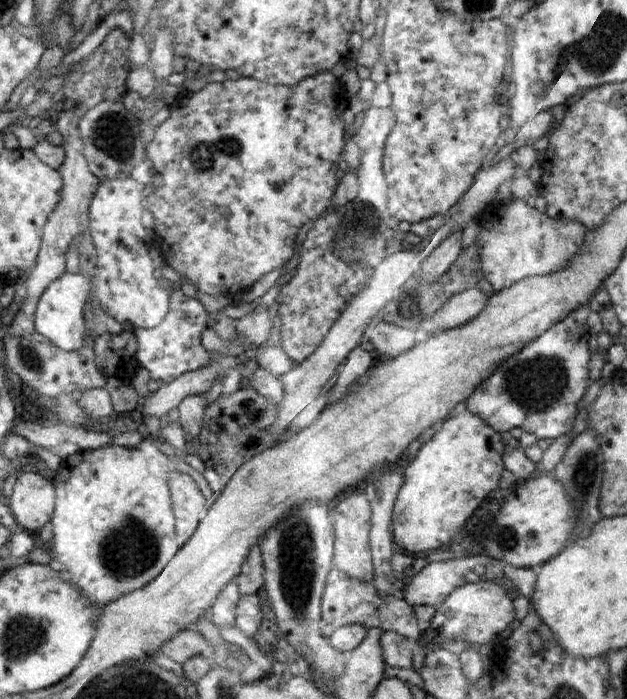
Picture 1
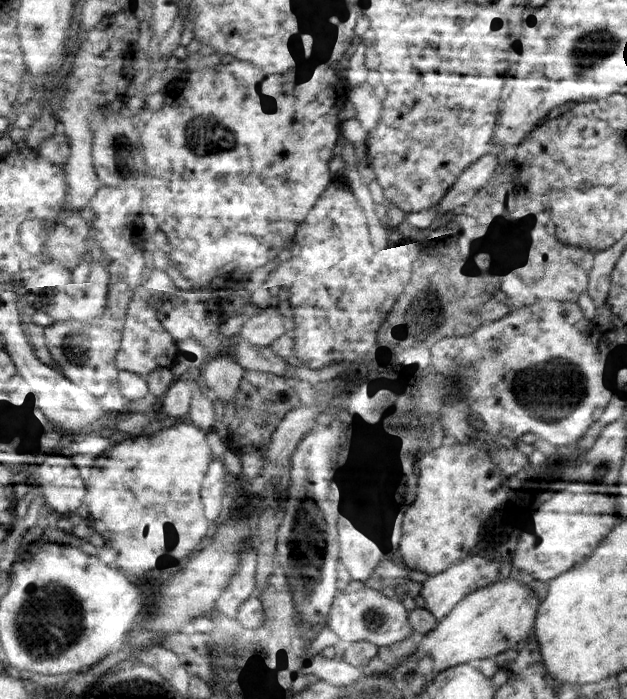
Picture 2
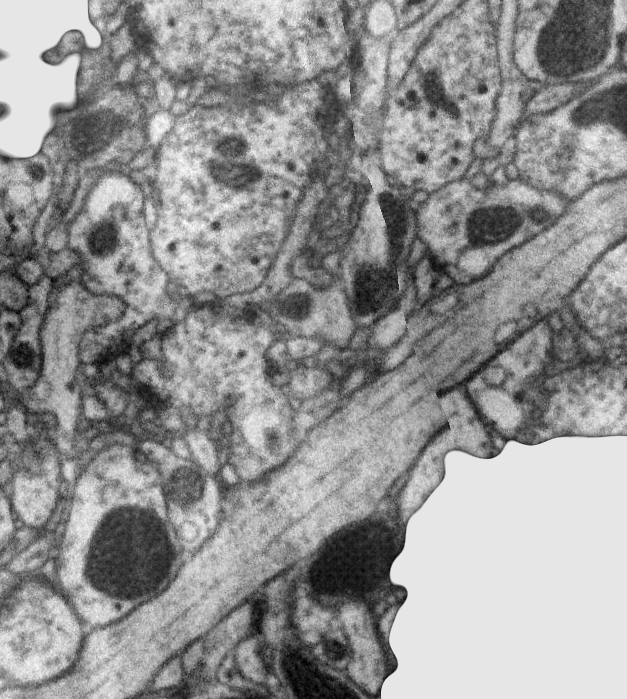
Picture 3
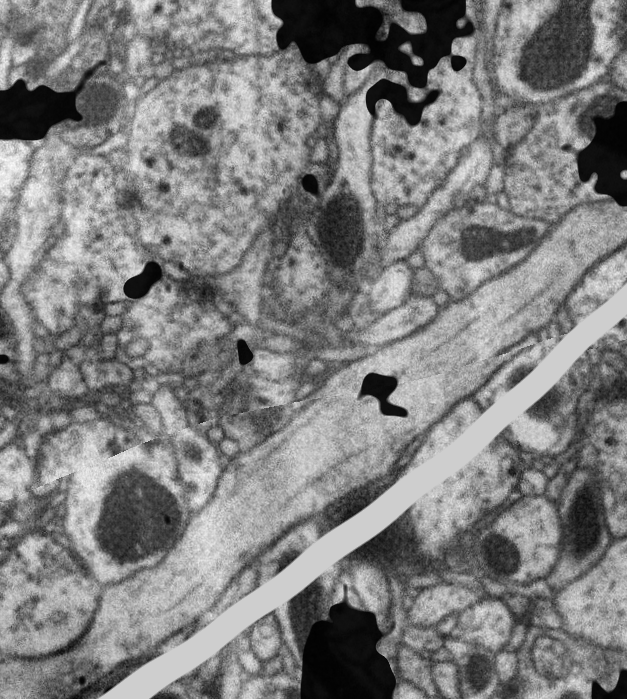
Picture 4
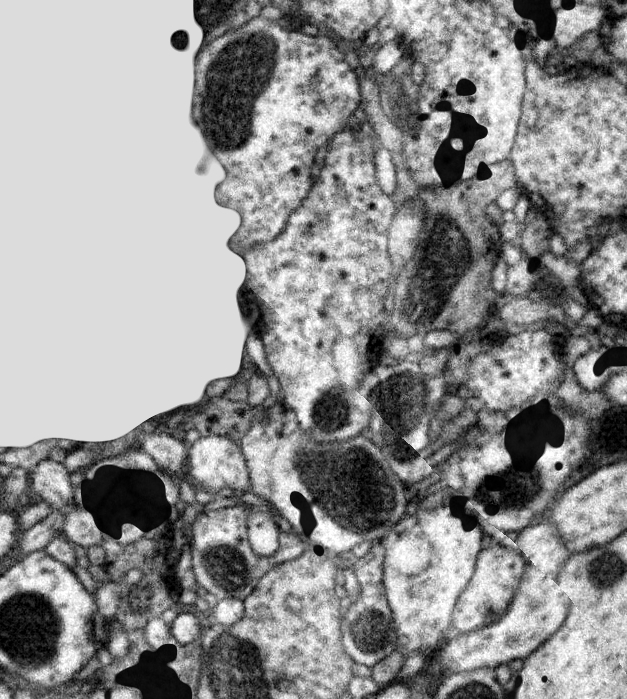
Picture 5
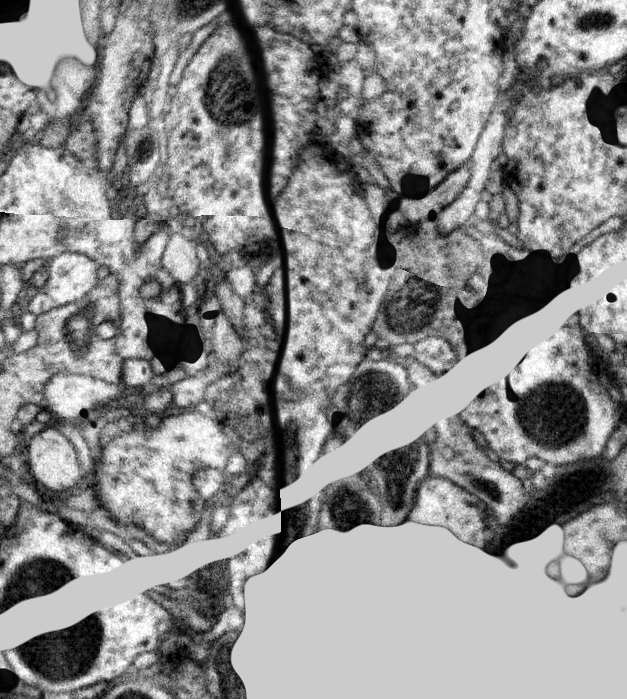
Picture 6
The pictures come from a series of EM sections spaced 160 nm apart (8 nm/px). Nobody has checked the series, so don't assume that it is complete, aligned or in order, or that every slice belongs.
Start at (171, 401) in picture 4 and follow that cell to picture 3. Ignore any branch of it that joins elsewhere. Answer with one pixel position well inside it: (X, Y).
(203, 451)

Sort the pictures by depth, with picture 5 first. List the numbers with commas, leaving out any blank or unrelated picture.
5, 6, 2, 1, 4, 3

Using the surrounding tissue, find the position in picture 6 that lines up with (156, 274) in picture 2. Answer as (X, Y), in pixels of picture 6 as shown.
(185, 248)

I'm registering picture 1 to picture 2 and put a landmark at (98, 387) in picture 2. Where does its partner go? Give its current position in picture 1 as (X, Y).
(71, 403)

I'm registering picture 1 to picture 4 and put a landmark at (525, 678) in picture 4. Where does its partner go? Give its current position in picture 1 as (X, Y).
(513, 662)

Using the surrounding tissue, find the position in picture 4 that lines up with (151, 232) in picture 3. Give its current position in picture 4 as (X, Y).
(119, 205)

